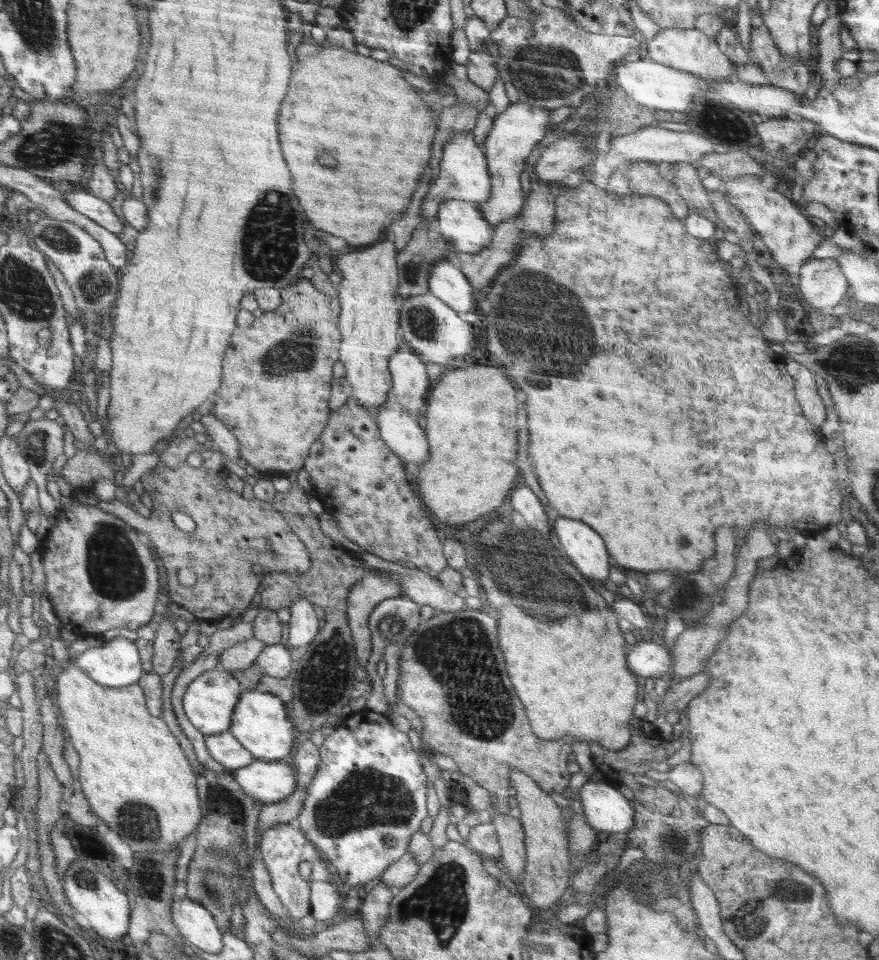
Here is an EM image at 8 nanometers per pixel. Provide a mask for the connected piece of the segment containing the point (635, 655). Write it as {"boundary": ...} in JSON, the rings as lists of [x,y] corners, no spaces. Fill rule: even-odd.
{"boundary":[[[639,641],[627,651],[627,667],[639,679],[661,677],[673,666],[673,655],[666,645]]]}

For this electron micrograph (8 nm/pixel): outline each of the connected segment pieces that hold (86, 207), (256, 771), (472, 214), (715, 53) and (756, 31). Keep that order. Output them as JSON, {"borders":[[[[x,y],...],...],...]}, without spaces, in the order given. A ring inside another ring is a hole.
{"borders":[[[[76,186],[72,191],[68,191],[64,195],[72,208],[85,214],[106,230],[117,235],[123,232],[123,230],[129,230],[118,219],[118,214],[115,213],[113,205],[110,202],[97,197],[84,186]]],[[[255,759],[248,766],[244,768],[237,768],[232,771],[233,777],[239,784],[239,787],[255,800],[261,802],[274,804],[287,796],[290,796],[297,785],[295,771],[288,768],[286,762],[265,761],[262,759]]],[[[456,199],[440,203],[436,227],[453,250],[471,255],[492,240],[494,230],[483,220],[478,203]]],[[[666,28],[658,31],[655,37],[646,41],[647,59],[676,70],[691,72],[704,80],[734,79],[735,70],[731,62],[720,52],[716,41],[698,29]]],[[[752,14],[749,56],[758,61],[758,66],[766,73],[771,84],[804,97],[812,72],[794,60],[784,60],[776,48],[769,30],[762,24],[762,17]]]]}

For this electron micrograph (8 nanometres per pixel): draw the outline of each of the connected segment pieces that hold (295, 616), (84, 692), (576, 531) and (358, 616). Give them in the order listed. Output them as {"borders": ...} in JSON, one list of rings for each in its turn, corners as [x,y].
{"borders":[[[[298,598],[290,608],[289,644],[292,647],[310,646],[314,637],[318,634],[320,620],[314,612],[313,602],[306,598]]],[[[68,663],[66,668],[58,674],[56,678],[55,688],[57,691],[57,701],[59,709],[61,710],[61,716],[63,722],[68,729],[68,736],[70,736],[70,742],[76,753],[79,755],[79,769],[75,778],[80,781],[80,788],[82,793],[86,797],[90,808],[112,829],[120,838],[130,846],[134,852],[156,852],[162,851],[167,853],[172,849],[178,848],[179,844],[184,842],[188,835],[196,830],[197,825],[201,820],[200,814],[200,801],[196,789],[196,776],[193,773],[193,765],[190,764],[189,758],[186,756],[178,739],[170,732],[170,729],[166,726],[166,723],[161,717],[152,716],[146,708],[146,702],[144,702],[144,695],[142,694],[141,686],[136,686],[136,683],[121,686],[118,688],[107,687],[106,685],[98,684],[98,681],[91,679],[89,674],[78,665],[74,663]]],[[[558,518],[556,536],[560,548],[574,560],[574,566],[578,566],[582,574],[596,580],[607,580],[610,556],[602,538],[588,524],[580,520]]],[[[369,572],[349,588],[347,621],[355,644],[357,659],[365,669],[373,653],[368,619],[374,608],[384,600],[404,594],[403,588],[381,572]]]]}

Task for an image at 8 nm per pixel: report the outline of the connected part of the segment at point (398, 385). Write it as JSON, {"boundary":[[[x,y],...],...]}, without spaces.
{"boundary":[[[406,344],[389,358],[388,368],[393,382],[391,396],[413,413],[427,405],[431,379],[425,361]]]}

